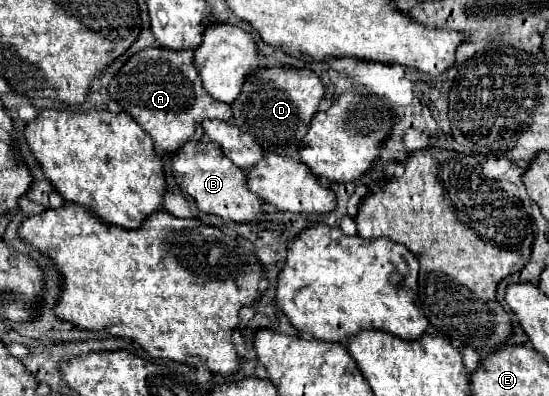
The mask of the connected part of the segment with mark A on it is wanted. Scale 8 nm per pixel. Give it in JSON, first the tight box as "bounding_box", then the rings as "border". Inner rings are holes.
{"bounding_box":[109,47,233,155],"border":[[[159,47],[139,51],[113,79],[109,95],[143,127],[143,131],[151,135],[155,145],[167,155],[179,151],[187,141],[201,141],[203,121],[231,121],[233,115],[227,103],[211,99],[207,91],[203,93],[201,77],[193,63],[191,51],[165,51]]]}

